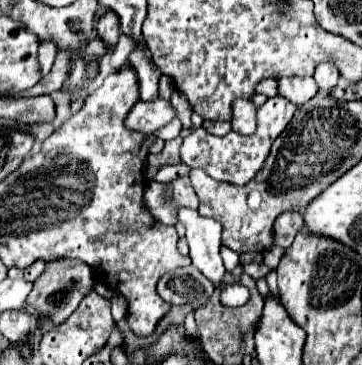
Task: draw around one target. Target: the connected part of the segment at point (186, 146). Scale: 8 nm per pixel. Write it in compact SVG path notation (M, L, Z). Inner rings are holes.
M284 96L268 98L258 110L256 110L256 132L248 136L236 132L228 132L225 136L212 136L204 128L192 128L192 132L184 138L180 148L180 160L190 168L202 168L218 182L228 182L234 186L248 184L256 172L262 168L272 142L282 134L284 126L292 120L296 112L296 106L288 102Z

